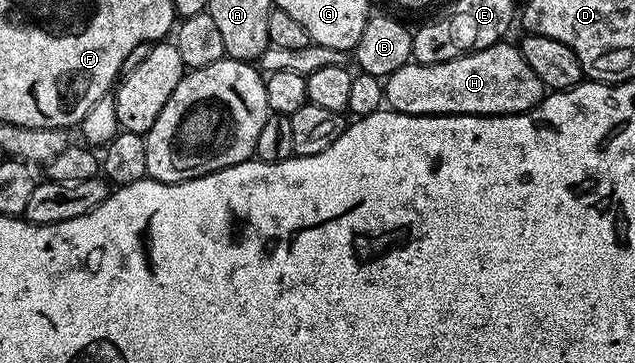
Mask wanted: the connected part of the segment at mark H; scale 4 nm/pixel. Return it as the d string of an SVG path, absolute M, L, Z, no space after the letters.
M498 43L447 63L399 67L384 78L385 105L394 113L418 115L508 115L528 113L546 96L545 84L531 71L516 44Z

